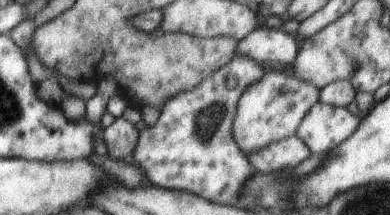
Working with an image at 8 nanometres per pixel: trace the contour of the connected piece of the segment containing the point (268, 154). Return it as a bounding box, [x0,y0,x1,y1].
[248,135,310,175]

